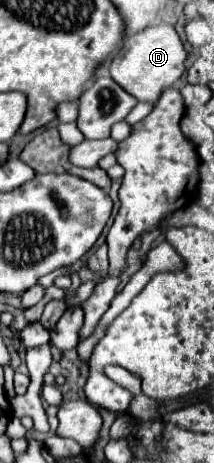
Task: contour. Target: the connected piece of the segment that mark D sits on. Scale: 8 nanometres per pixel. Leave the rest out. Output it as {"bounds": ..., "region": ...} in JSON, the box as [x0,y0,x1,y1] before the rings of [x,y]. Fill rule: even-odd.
{"bounds":[110,23,186,103],"region":[[[160,23],[160,25],[152,25],[140,33],[130,35],[122,43],[122,49],[114,55],[110,63],[110,75],[126,93],[136,97],[138,101],[156,103],[160,93],[172,87],[174,81],[184,73],[186,69],[184,61],[186,61],[186,51],[174,25]]]}

